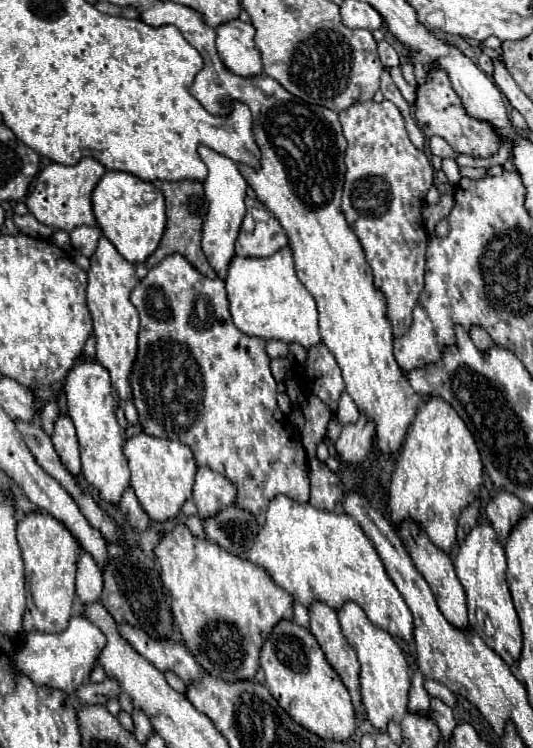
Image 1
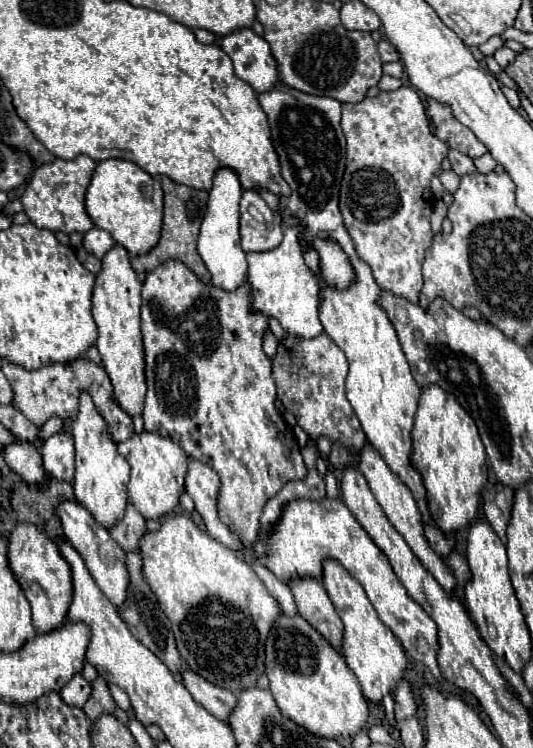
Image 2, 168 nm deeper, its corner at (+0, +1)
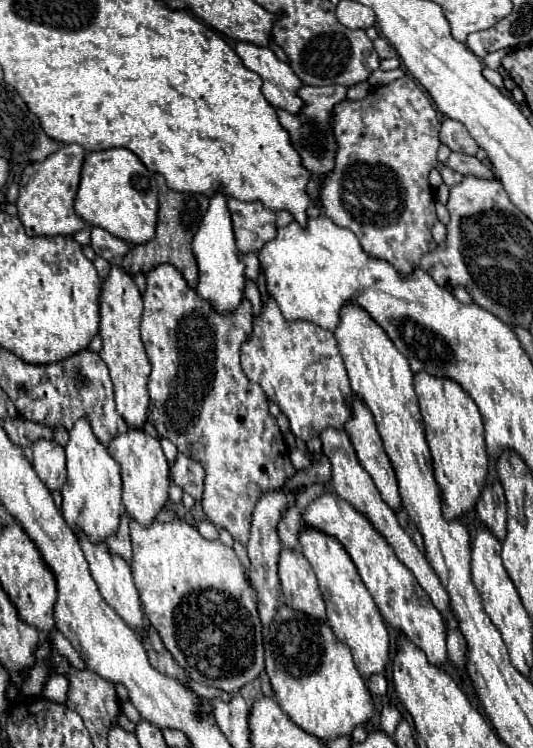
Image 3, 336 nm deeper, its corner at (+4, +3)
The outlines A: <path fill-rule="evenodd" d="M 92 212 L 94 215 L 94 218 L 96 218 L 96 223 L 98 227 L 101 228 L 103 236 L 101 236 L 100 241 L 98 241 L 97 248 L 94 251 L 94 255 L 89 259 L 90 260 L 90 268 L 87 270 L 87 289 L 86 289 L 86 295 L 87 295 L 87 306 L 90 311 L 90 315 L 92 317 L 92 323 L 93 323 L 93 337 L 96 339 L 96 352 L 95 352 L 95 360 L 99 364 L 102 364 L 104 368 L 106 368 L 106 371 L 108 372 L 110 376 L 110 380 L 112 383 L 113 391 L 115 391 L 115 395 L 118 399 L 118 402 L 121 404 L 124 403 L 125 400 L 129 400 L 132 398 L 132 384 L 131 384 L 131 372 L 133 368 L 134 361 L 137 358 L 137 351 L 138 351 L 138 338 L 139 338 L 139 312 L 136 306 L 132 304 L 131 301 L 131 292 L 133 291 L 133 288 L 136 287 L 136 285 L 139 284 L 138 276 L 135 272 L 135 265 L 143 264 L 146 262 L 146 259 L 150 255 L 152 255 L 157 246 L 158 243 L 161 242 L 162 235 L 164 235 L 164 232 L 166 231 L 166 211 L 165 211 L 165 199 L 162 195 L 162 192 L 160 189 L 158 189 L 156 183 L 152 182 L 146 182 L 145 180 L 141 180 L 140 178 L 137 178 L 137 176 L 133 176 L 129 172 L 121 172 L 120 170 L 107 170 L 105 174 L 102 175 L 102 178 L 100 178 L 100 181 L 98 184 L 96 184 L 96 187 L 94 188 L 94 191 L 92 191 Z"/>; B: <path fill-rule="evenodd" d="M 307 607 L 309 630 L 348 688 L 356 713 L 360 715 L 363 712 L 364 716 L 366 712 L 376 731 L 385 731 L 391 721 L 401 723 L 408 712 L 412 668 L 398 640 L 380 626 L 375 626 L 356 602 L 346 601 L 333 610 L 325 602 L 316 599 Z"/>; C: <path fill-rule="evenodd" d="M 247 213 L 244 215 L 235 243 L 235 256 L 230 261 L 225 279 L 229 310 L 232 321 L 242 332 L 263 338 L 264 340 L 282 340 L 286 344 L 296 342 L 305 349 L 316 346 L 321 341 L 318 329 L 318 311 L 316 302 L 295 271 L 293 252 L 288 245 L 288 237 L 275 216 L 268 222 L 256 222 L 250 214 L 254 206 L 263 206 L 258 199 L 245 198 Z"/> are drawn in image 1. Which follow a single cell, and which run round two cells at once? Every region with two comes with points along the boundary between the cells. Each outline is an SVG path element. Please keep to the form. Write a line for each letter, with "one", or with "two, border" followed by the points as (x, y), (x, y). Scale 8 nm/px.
A: two, border (103, 236), (118, 251), (134, 265)
B: two, border (335, 610), (345, 640), (354, 650), (357, 658), (358, 692), (361, 695), (363, 711)
C: two, border (287, 245), (280, 247), (271, 255), (263, 257), (235, 255)

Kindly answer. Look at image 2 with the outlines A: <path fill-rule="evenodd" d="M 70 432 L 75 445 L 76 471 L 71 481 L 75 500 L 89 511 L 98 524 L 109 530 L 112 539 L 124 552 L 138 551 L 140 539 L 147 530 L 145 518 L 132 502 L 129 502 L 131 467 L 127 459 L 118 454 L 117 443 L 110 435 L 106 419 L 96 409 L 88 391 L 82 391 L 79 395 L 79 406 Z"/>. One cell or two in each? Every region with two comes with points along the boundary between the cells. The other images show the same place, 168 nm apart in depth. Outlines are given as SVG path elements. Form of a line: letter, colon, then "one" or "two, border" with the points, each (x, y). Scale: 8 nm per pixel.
A: two, border (129, 502), (125, 506), (122, 516), (108, 529)

